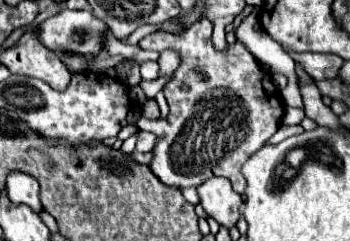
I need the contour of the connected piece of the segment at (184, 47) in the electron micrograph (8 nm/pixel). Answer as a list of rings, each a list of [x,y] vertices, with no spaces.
[[[201,19],[183,35],[153,33],[139,41],[144,50],[175,51],[181,57],[181,65],[163,87],[171,109],[169,115],[155,121],[139,119],[137,127],[157,135],[155,157],[149,167],[165,185],[197,187],[201,181],[219,175],[229,179],[233,189],[243,195],[245,177],[241,167],[279,129],[285,103],[271,75],[241,41],[227,43],[225,49],[217,51],[211,43],[211,33],[213,23]]]

